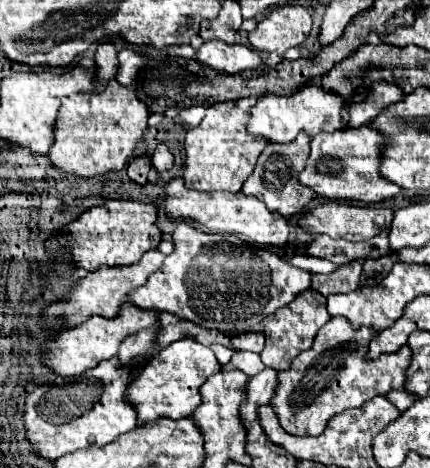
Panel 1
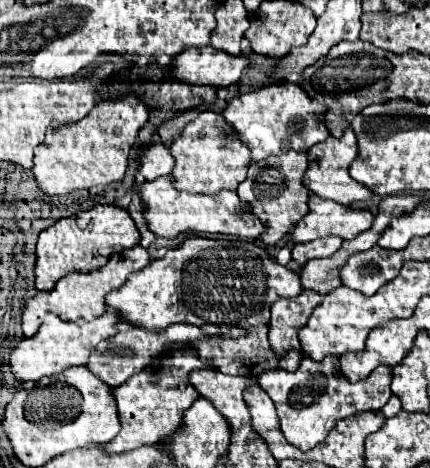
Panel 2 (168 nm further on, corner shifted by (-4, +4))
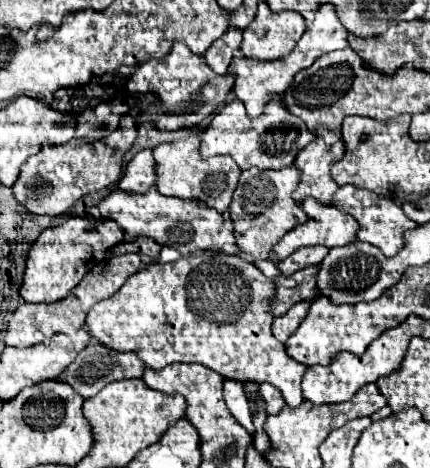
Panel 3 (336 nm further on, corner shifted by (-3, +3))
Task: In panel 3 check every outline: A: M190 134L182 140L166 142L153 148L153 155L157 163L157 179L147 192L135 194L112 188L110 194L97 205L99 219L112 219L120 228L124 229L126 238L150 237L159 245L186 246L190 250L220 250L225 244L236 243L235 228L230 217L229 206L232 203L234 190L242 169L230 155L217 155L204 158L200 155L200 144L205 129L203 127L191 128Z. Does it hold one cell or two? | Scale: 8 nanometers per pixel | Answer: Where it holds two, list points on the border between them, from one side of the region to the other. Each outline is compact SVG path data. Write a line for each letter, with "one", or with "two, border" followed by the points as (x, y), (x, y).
A: two, border (155, 184), (155, 187), (166, 195), (184, 199), (196, 198), (221, 212), (228, 209)

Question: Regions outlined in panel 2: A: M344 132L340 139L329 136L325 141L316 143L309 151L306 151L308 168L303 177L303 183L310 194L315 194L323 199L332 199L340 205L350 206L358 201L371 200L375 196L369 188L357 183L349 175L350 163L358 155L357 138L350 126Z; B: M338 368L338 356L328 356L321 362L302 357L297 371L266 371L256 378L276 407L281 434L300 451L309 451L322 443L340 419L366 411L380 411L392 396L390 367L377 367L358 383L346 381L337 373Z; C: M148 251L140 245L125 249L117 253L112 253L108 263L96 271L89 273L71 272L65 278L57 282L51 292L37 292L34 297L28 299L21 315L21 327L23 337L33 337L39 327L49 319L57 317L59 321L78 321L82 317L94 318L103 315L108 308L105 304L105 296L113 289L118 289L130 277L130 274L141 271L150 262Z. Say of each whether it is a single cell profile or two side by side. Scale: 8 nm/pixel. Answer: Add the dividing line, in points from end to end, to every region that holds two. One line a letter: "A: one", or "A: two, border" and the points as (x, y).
A: one
B: one
C: one

